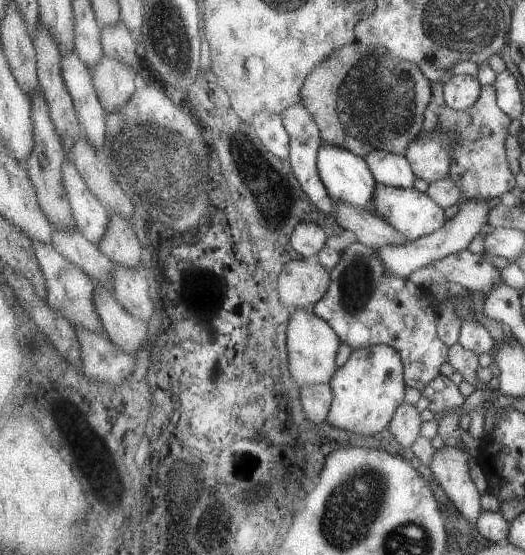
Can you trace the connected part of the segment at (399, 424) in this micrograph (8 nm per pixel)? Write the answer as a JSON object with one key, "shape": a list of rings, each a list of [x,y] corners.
{"shape":[[[403,403],[389,424],[392,436],[404,448],[411,447],[421,435],[420,412],[412,404]]]}

